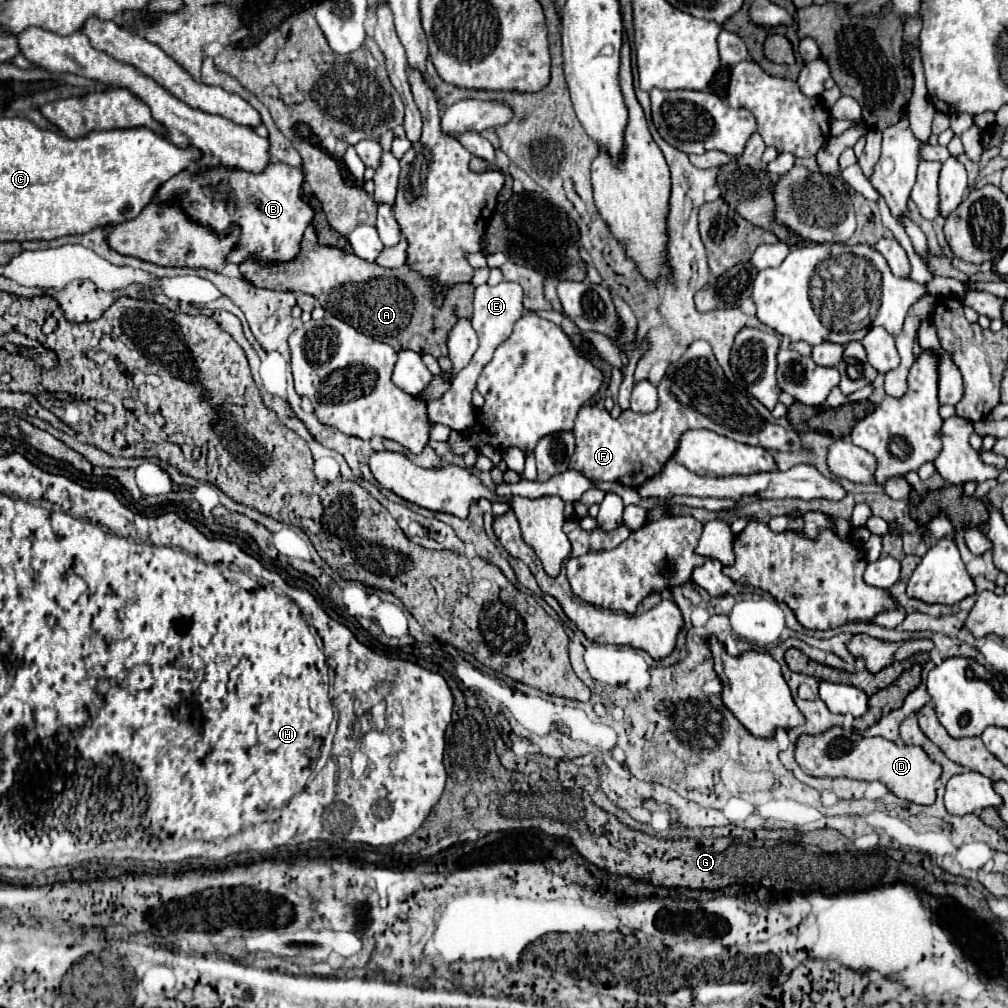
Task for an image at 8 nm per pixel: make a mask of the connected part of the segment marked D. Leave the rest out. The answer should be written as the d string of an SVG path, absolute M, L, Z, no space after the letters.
M832 726L820 734L800 734L796 742L796 762L810 776L846 776L854 780L878 780L886 784L898 798L932 804L936 800L936 780L942 766L932 762L920 746L896 744L886 738L852 738L852 732Z

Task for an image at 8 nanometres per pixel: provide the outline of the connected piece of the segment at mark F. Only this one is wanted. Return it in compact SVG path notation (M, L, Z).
M704 340L692 342L686 354L678 362L670 364L666 376L658 384L658 398L660 404L654 412L636 414L632 410L624 410L616 420L610 418L606 410L584 406L578 412L572 430L576 436L576 450L570 460L570 468L590 480L608 480L638 488L646 478L662 470L664 462L674 454L674 448L678 448L678 436L686 428L708 428L736 442L754 442L756 446L778 452L802 450L798 432L766 422L752 408L748 398L740 396L740 392L726 380L710 344Z

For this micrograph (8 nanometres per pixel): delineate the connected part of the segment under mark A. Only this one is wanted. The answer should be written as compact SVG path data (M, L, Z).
M310 226L302 238L302 256L290 264L262 268L256 260L240 264L242 276L260 288L306 292L338 320L354 326L358 332L390 344L396 352L414 350L428 352L434 358L448 356L448 336L460 318L472 320L474 286L458 284L444 296L436 298L430 292L430 280L418 276L406 264L398 270L386 270L374 262L366 262L356 254L346 254L340 248L318 244L316 232Z

